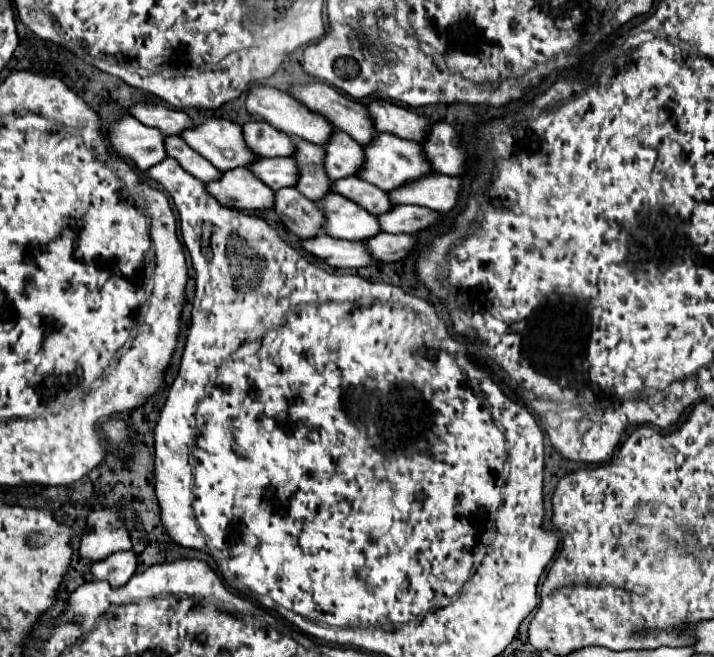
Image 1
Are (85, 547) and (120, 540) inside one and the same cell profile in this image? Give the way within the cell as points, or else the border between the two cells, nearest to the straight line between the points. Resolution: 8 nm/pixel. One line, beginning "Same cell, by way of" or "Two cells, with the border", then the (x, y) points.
Same cell, by way of (103, 548)

